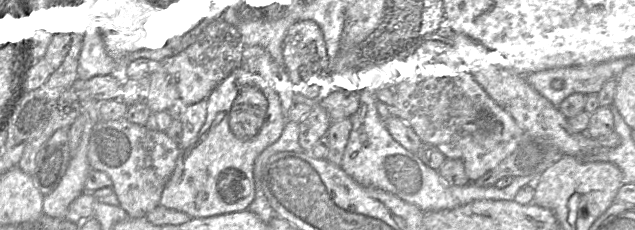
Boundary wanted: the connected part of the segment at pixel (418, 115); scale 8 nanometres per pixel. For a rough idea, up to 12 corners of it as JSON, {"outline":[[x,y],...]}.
{"outline":[[423,40],[390,107],[470,182],[523,130],[452,47]]}

